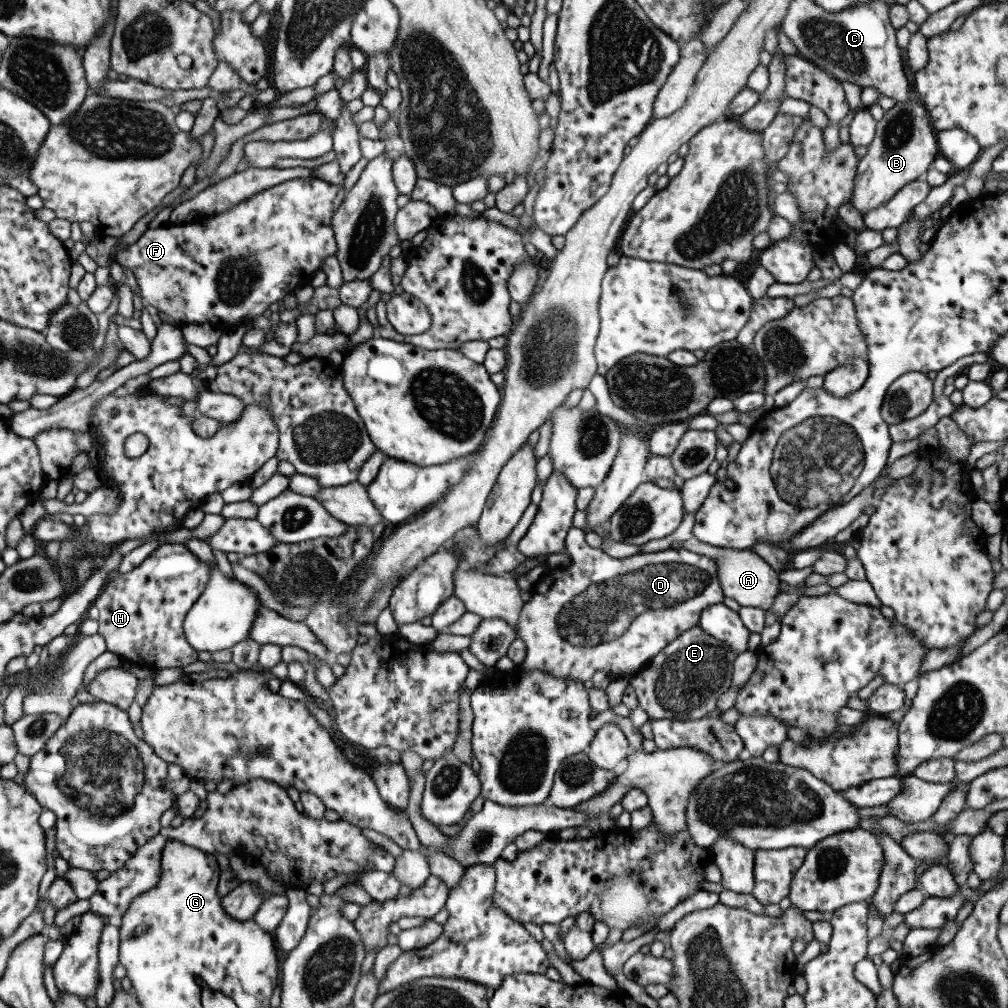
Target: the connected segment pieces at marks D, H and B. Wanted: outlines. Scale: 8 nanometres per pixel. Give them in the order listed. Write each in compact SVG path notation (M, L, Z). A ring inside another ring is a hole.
M573 526L566 532L565 551L571 564L565 571L573 586L537 584L531 590L531 600L521 607L514 631L525 643L526 651L522 662L515 667L542 670L581 684L590 680L595 670L604 670L609 677L631 677L671 640L697 626L703 608L723 600L715 563L703 555L679 548L617 559L597 548L589 548L583 536L584 532Z
M161 544L131 572L111 575L92 604L99 611L99 618L96 621L97 633L104 638L107 652L118 655L133 666L149 670L182 667L195 662L198 651L187 644L182 632L182 621L187 611L203 593L205 585L207 564L199 562L181 544Z
M913 100L903 101L903 103L896 102L895 105L890 109L884 112L883 117L876 122L876 130L874 134L874 138L872 142L866 147L867 150L865 154L857 161L856 171L854 176L853 188L851 189L851 206L859 213L859 215L863 215L863 213L867 211L871 211L883 203L889 201L893 197L893 195L902 187L905 186L908 182L911 182L917 178L923 177L923 175L928 171L931 167L933 160L939 154L937 149L937 140L935 139L936 132L931 127L930 120L928 119L927 111L922 105L913 102Z

